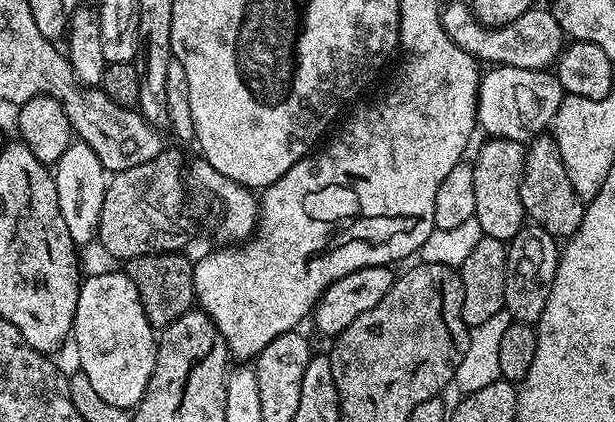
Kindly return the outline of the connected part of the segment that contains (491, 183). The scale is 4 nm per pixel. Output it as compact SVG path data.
M492 137L484 142L471 165L475 198L474 216L481 225L483 236L509 243L523 230L525 224L521 203L521 175L525 171L527 151L522 141Z

